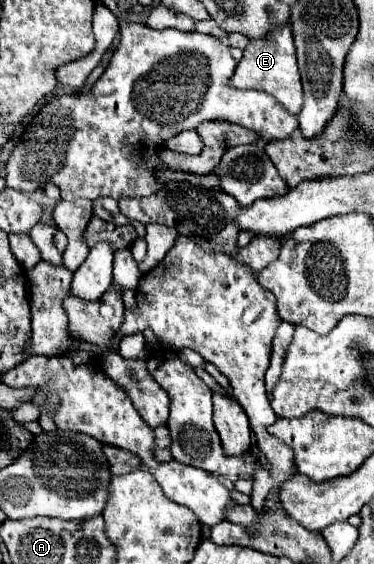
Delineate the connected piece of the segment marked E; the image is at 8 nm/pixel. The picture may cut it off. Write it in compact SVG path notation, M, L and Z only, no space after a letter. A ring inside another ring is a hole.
M283 26L281 30L273 30L269 38L263 40L251 40L245 48L245 54L231 78L233 88L245 88L245 90L263 90L273 94L289 114L299 114L301 102L303 102L303 90L301 90L301 78L299 68L295 62L295 46L293 46L293 34L291 26Z

